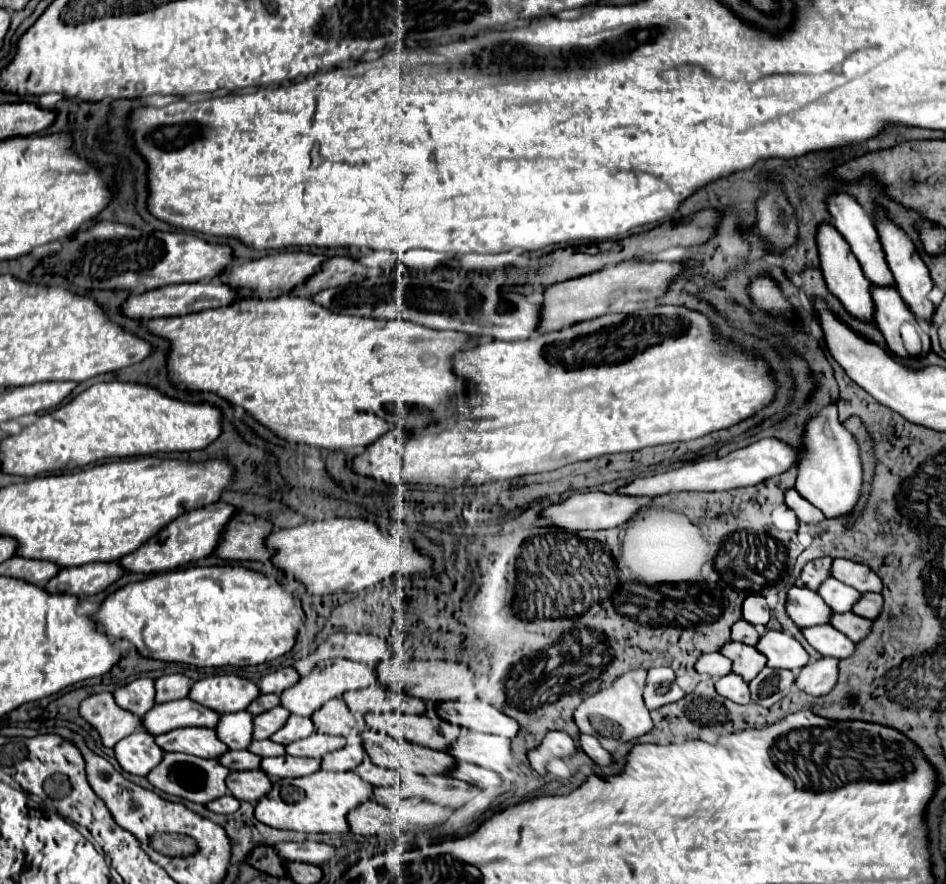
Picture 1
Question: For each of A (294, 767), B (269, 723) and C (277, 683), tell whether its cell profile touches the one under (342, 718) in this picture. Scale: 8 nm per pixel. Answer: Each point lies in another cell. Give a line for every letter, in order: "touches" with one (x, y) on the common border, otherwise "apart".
A: apart
B: apart
C: apart

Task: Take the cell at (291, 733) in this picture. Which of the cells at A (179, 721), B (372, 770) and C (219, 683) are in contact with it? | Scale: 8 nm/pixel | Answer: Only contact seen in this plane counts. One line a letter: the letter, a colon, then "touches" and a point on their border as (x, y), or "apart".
A: apart
B: apart
C: apart

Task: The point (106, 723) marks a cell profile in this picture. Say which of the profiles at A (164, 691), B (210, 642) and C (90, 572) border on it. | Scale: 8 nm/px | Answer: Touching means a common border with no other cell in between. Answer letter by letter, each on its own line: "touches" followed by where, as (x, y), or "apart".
A: apart
B: apart
C: apart

